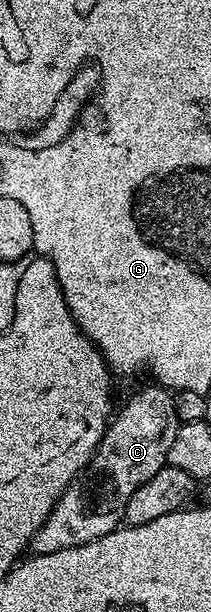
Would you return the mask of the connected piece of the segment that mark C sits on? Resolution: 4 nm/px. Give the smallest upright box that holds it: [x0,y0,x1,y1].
[28,385,178,555]

